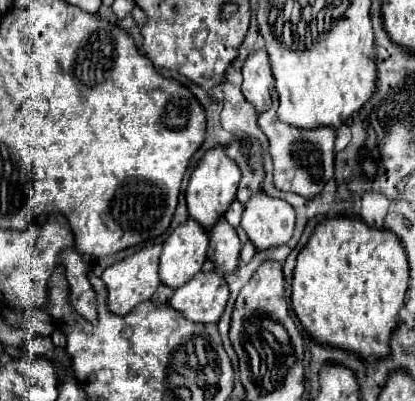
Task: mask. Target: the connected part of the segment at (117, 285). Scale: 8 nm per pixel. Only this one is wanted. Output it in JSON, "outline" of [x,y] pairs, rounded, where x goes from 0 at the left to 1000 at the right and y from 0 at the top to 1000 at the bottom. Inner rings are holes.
{"outline":[[[361,611],[347,616],[337,626],[328,626],[323,636],[294,646],[289,656],[265,661],[251,681],[246,696],[260,716],[260,771],[275,786],[304,786],[313,781],[337,751],[357,751],[366,741],[366,731],[376,726],[376,716],[386,711],[381,696],[381,646],[386,646],[386,626],[390,611]]]}

